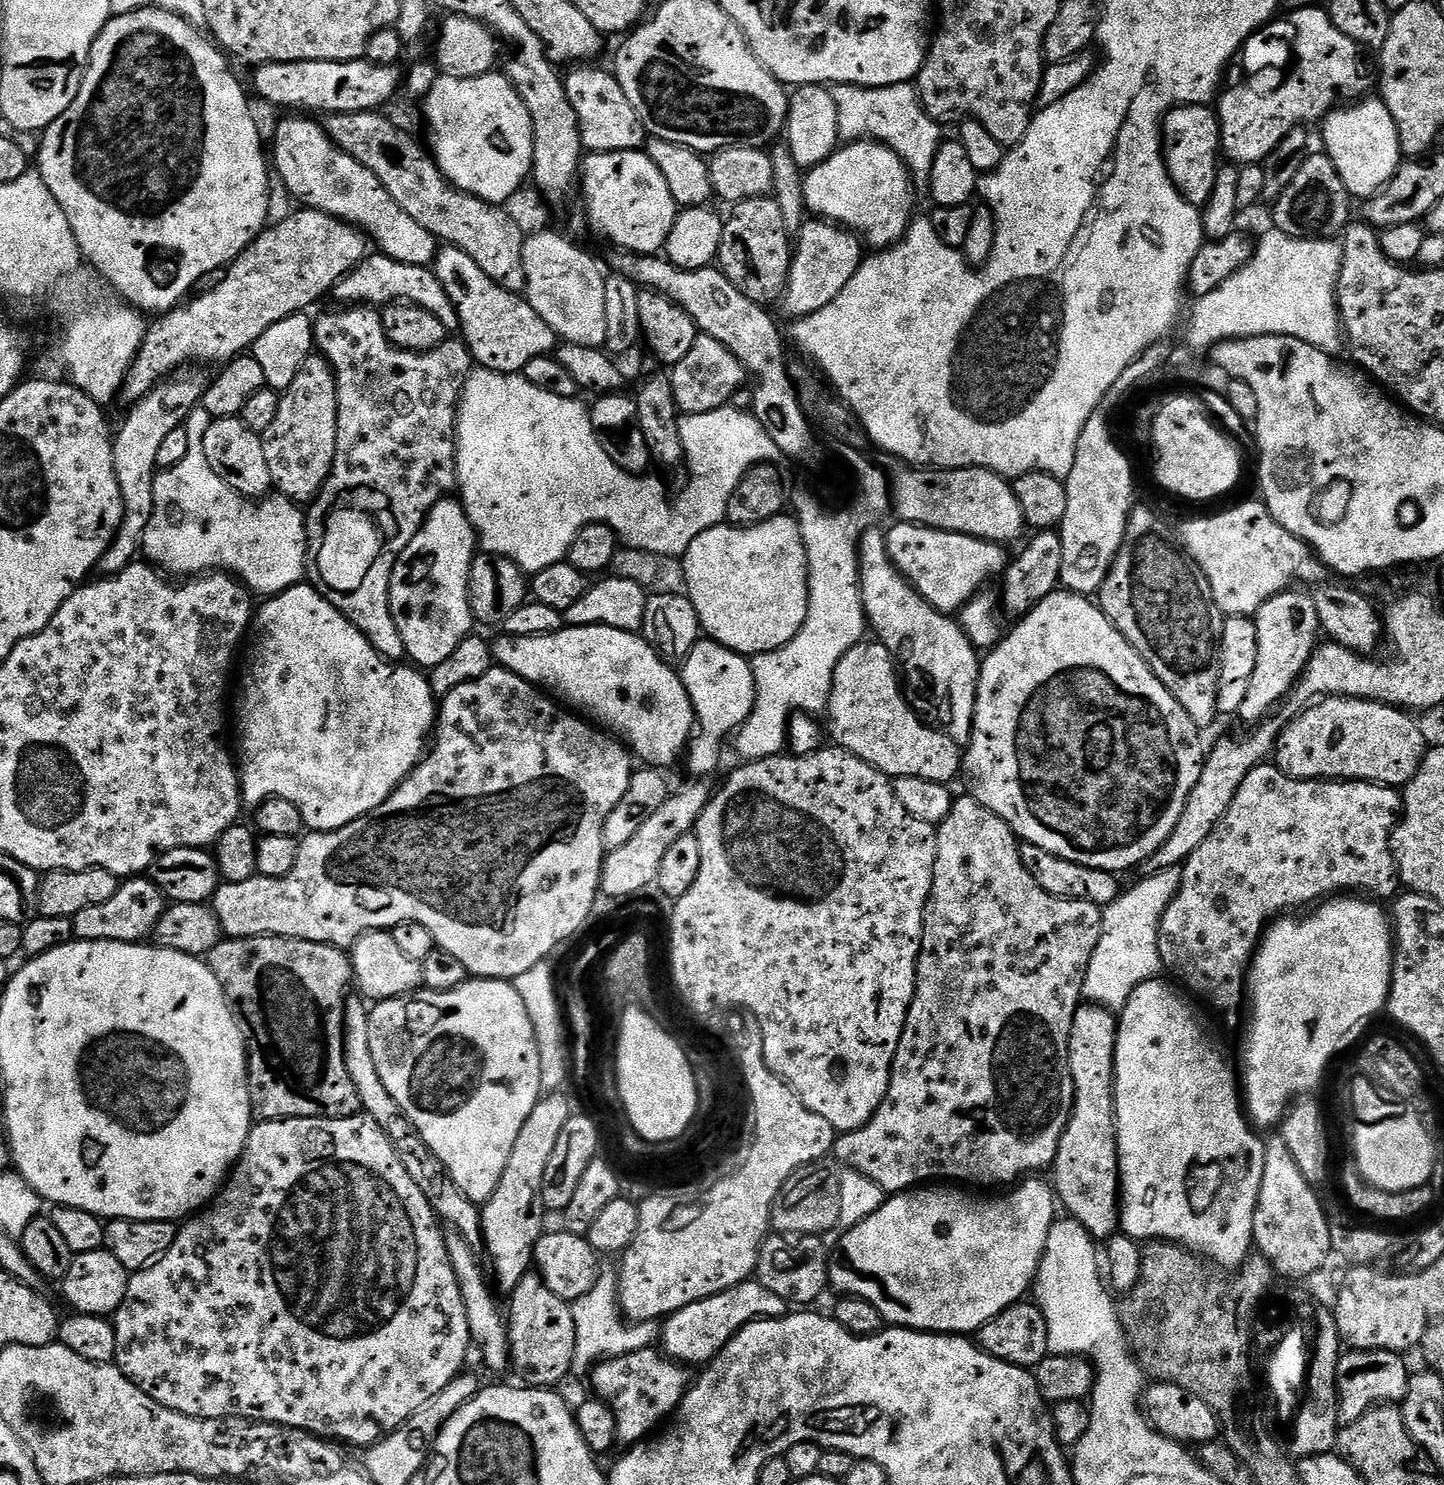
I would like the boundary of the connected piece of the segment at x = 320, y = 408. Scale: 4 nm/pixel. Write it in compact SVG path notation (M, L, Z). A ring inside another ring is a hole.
M313 354L306 358L306 362L302 362L302 370L298 370L298 374L294 377L294 382L290 382L290 386L284 392L280 393L280 405L278 406L278 415L274 417L272 425L262 434L262 450L266 453L266 466L270 466L270 478L272 479L272 488L281 496L287 496L290 500L297 502L308 502L319 493L328 481L328 476L332 472L334 466L334 450L338 446L338 386L336 385L336 375L332 373L332 367L328 361L319 354Z

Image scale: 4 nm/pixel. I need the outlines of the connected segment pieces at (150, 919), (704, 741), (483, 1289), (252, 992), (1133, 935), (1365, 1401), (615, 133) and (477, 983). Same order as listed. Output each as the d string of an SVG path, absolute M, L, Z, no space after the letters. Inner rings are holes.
M128 878L121 883L114 898L100 903L99 906L78 910L78 914L72 920L72 935L77 940L90 942L138 944L151 937L154 926L158 926L158 918L162 918L165 907L164 892L150 878Z
M702 638L690 650L690 654L685 656L682 667L679 669L680 679L684 681L688 697L692 703L692 709L696 711L698 721L698 735L689 743L686 749L686 760L688 758L688 768L693 772L693 777L704 778L707 772L712 772L720 764L720 747L724 744L724 739L729 739L730 734L742 727L746 718L754 710L756 701L756 687L754 686L754 674L749 657L741 656L740 653L722 646L717 640Z
M448 1230L444 1232L444 1241L446 1254L450 1254L450 1266L454 1266L454 1278L458 1278L458 1290L462 1290L462 1306L466 1306L466 1322L470 1326L475 1351L480 1351L480 1356L490 1371L507 1373L512 1358L512 1351L508 1349L508 1321L502 1308L500 1312L495 1298L492 1297L493 1289L489 1279L487 1282L480 1273L480 1266L472 1257L475 1256L474 1250L466 1242L466 1238Z
M251 936L241 940L224 938L214 946L214 950L208 952L206 963L218 978L218 982L226 994L248 1051L248 1093L250 1094L253 1121L292 1120L295 1116L341 1120L347 1116L355 1116L361 1111L358 1090L354 1090L354 1082L350 1078L350 1070L346 1070L346 1058L344 1057L344 1004L348 1000L350 989L354 984L352 962L345 949L336 948L332 944L295 940L289 936Z
M1167 868L1143 878L1129 892L1121 891L1119 898L1103 909L1102 934L1090 958L1082 993L1085 1001L1101 1004L1103 1008L1124 1008L1130 994L1142 982L1155 980L1162 972L1158 950L1160 919L1180 889L1180 868Z
M1348 1350L1343 1353L1337 1368L1339 1423L1347 1426L1358 1422L1362 1414L1381 1404L1399 1405L1406 1398L1410 1367L1403 1355L1390 1350Z
M576 66L571 69L571 71L573 70L572 73L567 73L564 76L566 94L574 106L574 112L578 114L580 133L582 134L582 142L585 149L589 153L635 152L643 149L650 133L645 128L638 110L634 110L634 106L630 106L630 98L626 98L626 90L622 90L622 86L616 81L615 75L611 71L603 72L600 68L592 67L596 66Z
M469 978L459 984L454 990L445 992L430 992L421 990L411 992L409 996L399 996L393 1000L379 1001L369 1011L370 1018L370 1051L374 1054L374 1062L378 1066L378 1075L382 1077L386 1090L390 1090L394 1102L402 1106L402 1110L414 1122L418 1134L438 1154L438 1158L446 1166L450 1178L478 1205L490 1199L498 1182L502 1178L502 1170L506 1170L506 1162L510 1162L510 1150L514 1150L514 1141L518 1139L518 1130L522 1130L522 1122L530 1118L534 1106L540 1101L542 1089L540 1087L540 1059L538 1058L538 1042L534 1034L534 1026L530 1022L530 1014L526 1014L526 1006L522 1006L522 998L518 994L515 983L506 980L481 980Z

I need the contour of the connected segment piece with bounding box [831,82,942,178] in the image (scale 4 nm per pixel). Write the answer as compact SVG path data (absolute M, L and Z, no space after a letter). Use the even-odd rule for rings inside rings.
M915 83L892 84L888 88L867 88L857 84L838 84L831 89L838 106L838 134L844 144L870 140L885 144L907 166L913 177L925 175L926 162L934 155L934 146L942 140L941 125L928 116ZM921 175L921 176L920 176Z

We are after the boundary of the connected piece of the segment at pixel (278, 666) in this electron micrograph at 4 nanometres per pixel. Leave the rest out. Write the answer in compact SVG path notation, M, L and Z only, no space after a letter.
M301 582L288 588L284 592L278 592L275 596L267 597L263 601L264 605L257 607L254 612L254 619L250 625L250 641L252 640L252 649L248 652L248 665L244 668L244 677L240 680L240 701L236 704L236 712L240 717L236 720L236 728L240 731L240 756L238 752L238 771L240 774L240 794L245 805L249 804L249 809L255 810L258 805L264 800L268 800L271 796L277 796L278 798L286 798L286 802L294 802L294 806L298 806L298 814L302 814L304 819L305 829L314 832L333 832L338 830L342 826L346 826L350 822L354 822L358 818L368 816L370 810L374 810L378 806L382 806L382 802L386 802L386 798L390 798L392 791L403 782L409 774L412 773L412 769L420 763L425 751L426 745L429 743L430 737L433 735L436 718L438 715L438 698L432 693L432 685L429 677L425 675L423 671L417 670L415 667L409 666L404 662L393 662L385 660L384 657L378 654L378 650L374 650L374 646L370 646L370 642L364 635L358 631L352 624L351 620L348 620L343 616L331 602L324 597L317 588L313 588L311 583Z

